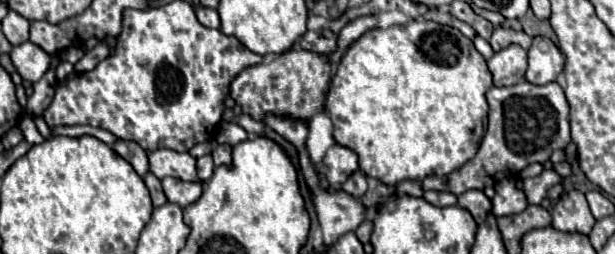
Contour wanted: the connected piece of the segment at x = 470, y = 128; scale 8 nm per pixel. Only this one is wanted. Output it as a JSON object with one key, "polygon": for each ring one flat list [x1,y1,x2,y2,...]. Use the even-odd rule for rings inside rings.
{"polygon":[[411,19,409,25,391,25,387,29,369,29,365,31,343,55,335,77,331,79,327,97,325,97,325,111,329,113,333,121,333,137,341,147,347,147,359,155,359,167,367,177,377,177,385,185,397,185,403,179,417,179,423,181,427,175,447,175,455,169,459,169,463,163,475,157,479,149,479,141,483,139,485,127,487,127,487,101,485,93,493,85,493,77,487,69,487,63,483,55,475,49,473,41,467,39,461,31,449,27,449,25,439,25,435,21,425,21,425,19]]}

